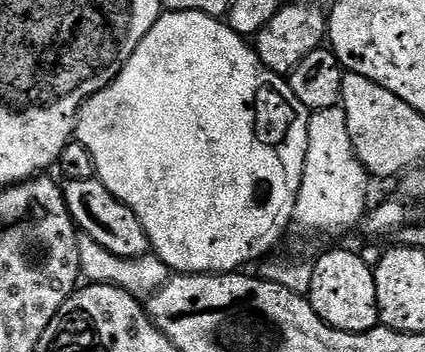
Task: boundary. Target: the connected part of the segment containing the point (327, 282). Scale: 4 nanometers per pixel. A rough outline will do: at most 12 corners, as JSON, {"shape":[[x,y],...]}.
{"shape":[[354,251],[313,263],[307,298],[329,327],[378,326],[373,268]]}

